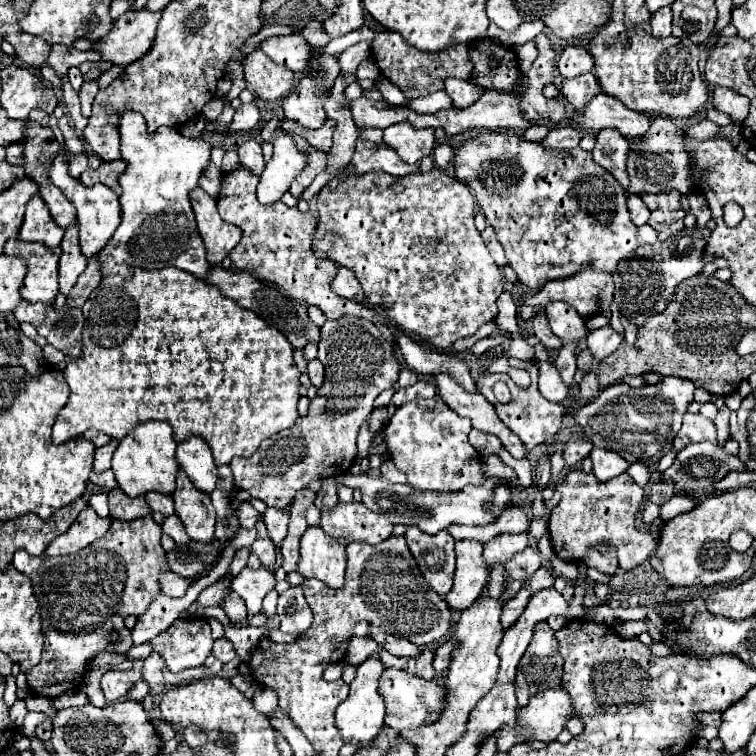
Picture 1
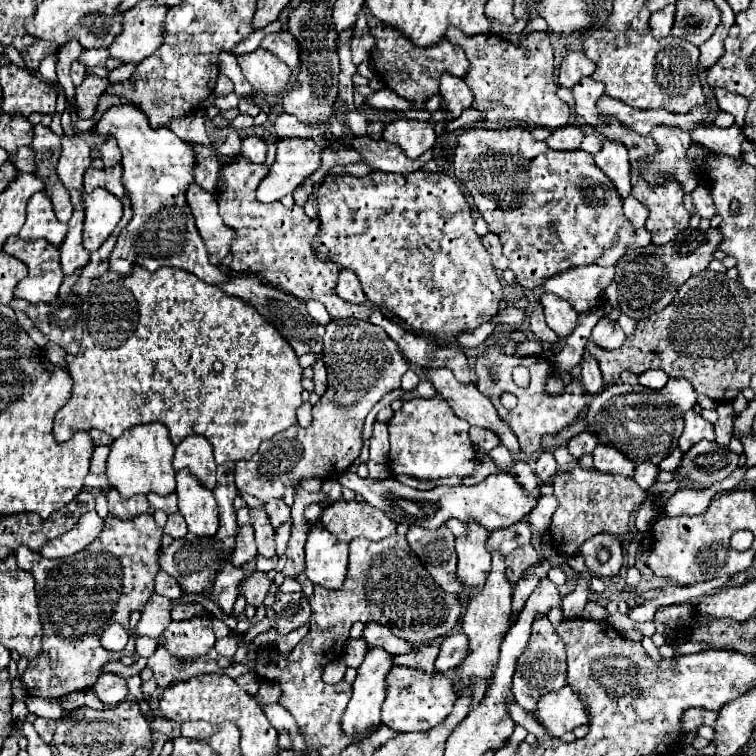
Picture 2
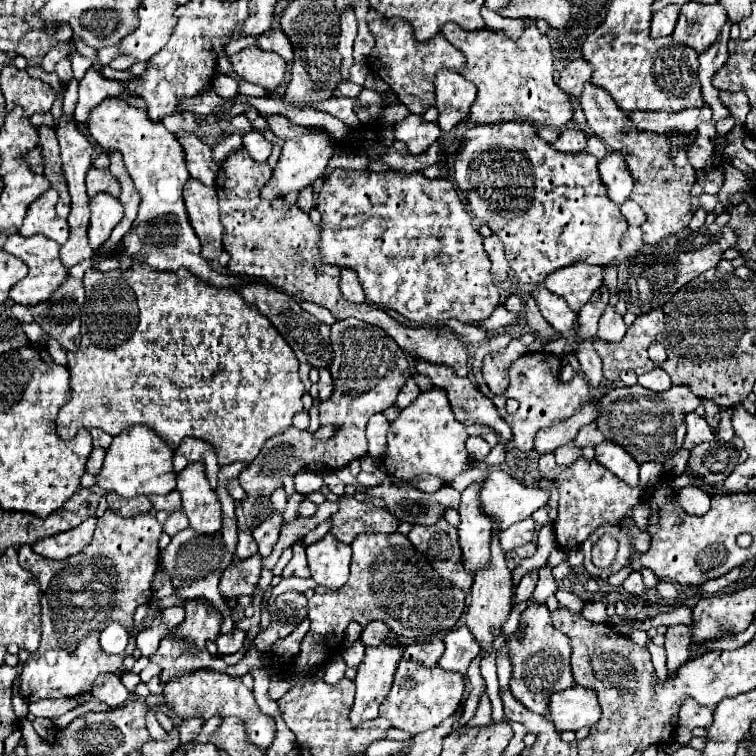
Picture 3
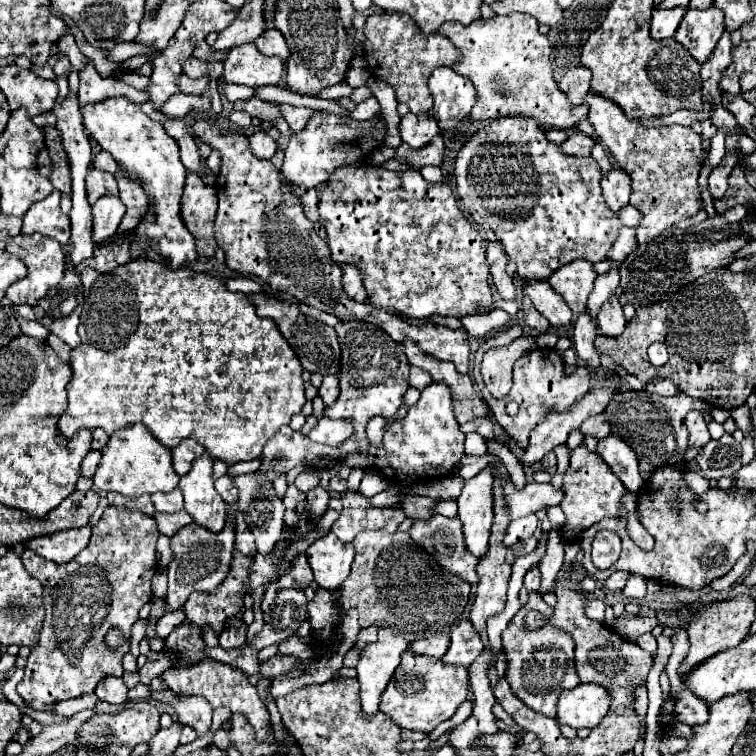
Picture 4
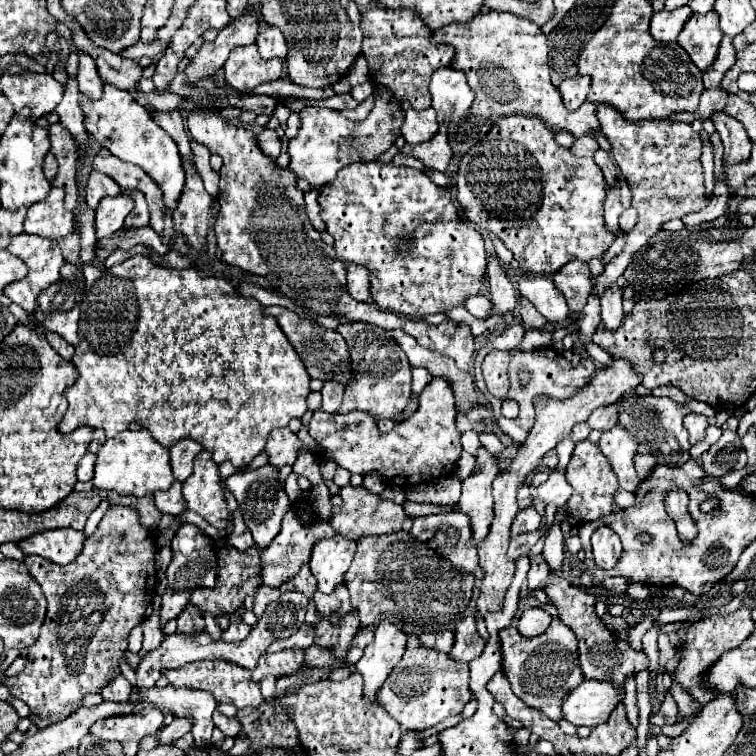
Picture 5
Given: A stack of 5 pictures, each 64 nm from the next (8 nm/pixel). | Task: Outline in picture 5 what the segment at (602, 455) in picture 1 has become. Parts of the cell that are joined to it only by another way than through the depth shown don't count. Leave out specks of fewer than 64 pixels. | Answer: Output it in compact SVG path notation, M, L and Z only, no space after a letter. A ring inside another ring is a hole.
M616 424L614 428L610 428L608 432L602 434L598 446L608 456L612 470L618 476L620 486L628 492L634 492L636 486L640 484L636 470L632 468L632 456L634 456L636 446L638 446L636 436L630 434L624 426Z

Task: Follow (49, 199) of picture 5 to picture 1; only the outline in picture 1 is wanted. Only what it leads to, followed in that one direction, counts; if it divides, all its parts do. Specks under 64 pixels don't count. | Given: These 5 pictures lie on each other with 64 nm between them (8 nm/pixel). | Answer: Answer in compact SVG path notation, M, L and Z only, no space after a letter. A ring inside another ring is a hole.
M36 194L26 204L26 216L24 224L20 228L20 240L24 242L42 242L50 248L58 246L64 236L64 230L56 226L56 222L50 216L50 210L46 202Z

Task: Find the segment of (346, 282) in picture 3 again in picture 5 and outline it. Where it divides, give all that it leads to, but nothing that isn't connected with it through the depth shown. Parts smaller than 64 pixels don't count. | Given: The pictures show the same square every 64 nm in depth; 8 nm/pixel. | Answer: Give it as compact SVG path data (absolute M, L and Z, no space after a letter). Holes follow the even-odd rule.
M348 264L348 292L354 300L368 302L368 298L370 298L368 268L364 268L360 264Z

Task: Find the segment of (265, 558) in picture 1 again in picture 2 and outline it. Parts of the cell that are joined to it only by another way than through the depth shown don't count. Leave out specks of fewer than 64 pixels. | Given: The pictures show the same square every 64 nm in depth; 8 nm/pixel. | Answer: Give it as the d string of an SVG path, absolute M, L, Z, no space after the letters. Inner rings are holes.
M248 508L252 516L252 526L256 532L256 544L258 544L258 554L264 558L272 558L276 552L276 542L274 542L274 526L270 524L270 518L266 514L266 508Z

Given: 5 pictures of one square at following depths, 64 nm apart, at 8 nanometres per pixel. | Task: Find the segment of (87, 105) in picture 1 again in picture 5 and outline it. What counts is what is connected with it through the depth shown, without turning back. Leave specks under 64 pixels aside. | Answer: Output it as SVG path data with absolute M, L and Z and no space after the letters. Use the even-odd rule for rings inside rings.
M80 54L80 64L78 64L76 78L78 78L78 84L80 84L80 92L84 96L90 96L90 98L100 96L104 82L98 76L98 70L96 70L96 64L94 64L92 56ZM164 92L164 94L136 94L134 96L140 104L152 104L156 110L174 110L180 106L180 98L176 94Z

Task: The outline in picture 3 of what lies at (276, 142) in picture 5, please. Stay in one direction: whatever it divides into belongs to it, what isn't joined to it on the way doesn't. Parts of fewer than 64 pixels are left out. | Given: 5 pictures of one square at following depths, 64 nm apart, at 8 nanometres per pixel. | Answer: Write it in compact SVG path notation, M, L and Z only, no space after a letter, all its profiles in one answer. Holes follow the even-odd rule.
M252 130L252 132L248 132L244 136L244 148L248 150L248 154L256 162L266 162L268 156L270 156L270 152L272 152L272 144L264 138L262 132L256 132L256 130Z

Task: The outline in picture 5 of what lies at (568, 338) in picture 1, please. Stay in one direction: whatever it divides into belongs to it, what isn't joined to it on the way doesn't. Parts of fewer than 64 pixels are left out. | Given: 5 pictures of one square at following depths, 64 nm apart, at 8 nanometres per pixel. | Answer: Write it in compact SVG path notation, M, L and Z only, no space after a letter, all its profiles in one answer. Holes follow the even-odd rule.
M522 274L518 278L518 294L528 298L536 310L552 324L560 324L570 316L566 300L552 278Z

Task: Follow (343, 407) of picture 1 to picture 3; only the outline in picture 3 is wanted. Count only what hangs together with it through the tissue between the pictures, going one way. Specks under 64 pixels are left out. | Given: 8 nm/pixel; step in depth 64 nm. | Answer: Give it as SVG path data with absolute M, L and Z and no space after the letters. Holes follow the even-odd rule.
M356 318L338 320L332 324L332 348L334 362L330 374L336 390L330 400L320 404L320 422L340 424L340 432L332 440L316 440L306 430L286 428L282 434L270 438L256 460L252 460L238 476L240 486L248 494L272 494L276 486L282 484L284 476L294 476L298 472L334 472L352 460L366 456L368 442L364 430L368 418L396 404L396 396L410 376L410 362L406 352L384 330Z

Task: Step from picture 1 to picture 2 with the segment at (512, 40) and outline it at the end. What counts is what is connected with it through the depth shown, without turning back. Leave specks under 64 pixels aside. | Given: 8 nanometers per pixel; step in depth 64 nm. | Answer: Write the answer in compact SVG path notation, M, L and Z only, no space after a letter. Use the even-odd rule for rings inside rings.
M535 18L533 20L530 20L525 30L521 33L519 36L519 40L526 37L530 32L545 32L548 29L548 25L546 21L543 18Z

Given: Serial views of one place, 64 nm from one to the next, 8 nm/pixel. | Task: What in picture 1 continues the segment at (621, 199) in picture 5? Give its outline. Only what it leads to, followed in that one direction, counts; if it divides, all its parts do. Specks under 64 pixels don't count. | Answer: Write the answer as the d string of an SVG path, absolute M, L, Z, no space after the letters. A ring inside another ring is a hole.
M606 128L598 132L596 146L592 150L592 158L596 164L600 164L604 170L608 170L624 188L628 194L628 174L626 174L626 158L628 158L630 146L628 140L614 128Z

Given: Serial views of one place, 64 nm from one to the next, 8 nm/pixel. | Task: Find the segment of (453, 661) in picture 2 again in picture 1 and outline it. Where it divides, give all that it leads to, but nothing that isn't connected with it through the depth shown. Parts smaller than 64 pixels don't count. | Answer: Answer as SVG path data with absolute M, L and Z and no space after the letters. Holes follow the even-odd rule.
M444 642L438 646L436 650L436 658L434 658L434 670L436 672L446 672L450 662L452 662L452 650L454 650L454 644L452 642Z

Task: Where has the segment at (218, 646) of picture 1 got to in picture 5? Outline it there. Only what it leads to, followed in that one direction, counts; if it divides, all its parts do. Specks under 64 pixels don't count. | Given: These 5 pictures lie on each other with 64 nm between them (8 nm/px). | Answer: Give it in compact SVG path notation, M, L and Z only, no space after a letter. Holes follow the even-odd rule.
M232 620L230 626L228 626L228 630L222 632L222 638L228 640L228 642L238 642L238 640L244 640L250 634L250 630L252 630L252 626L248 626L246 622Z

